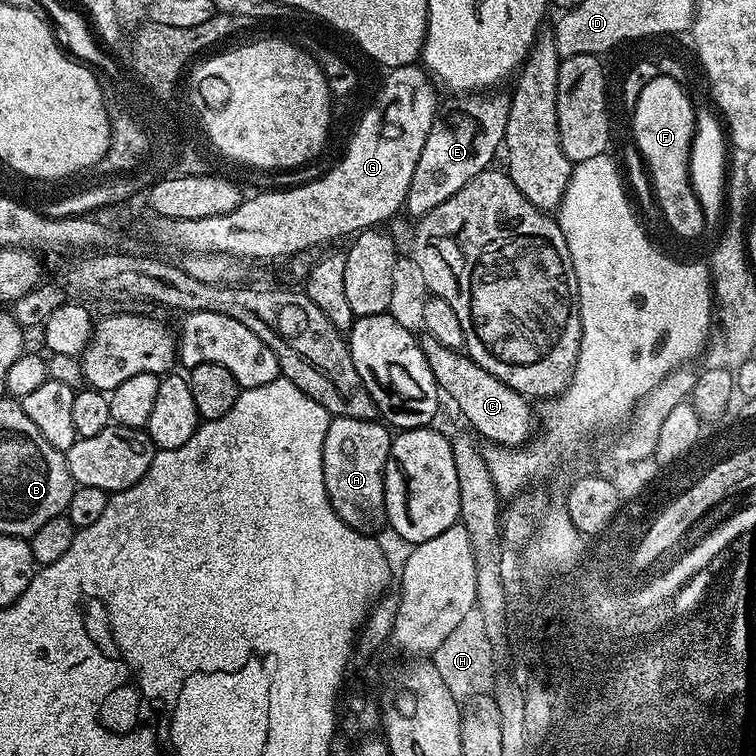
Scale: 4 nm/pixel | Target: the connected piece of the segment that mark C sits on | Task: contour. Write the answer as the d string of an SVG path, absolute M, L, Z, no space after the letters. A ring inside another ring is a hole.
M427 334L419 337L420 349L426 354L426 362L430 362L430 374L434 374L436 384L441 393L456 403L456 408L468 419L468 424L480 436L496 446L525 445L534 428L534 408L531 408L529 397L515 392L506 382L494 378L478 362L471 360L463 351L442 346L438 338Z

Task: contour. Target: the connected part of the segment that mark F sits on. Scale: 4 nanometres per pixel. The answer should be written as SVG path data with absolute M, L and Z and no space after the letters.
M661 75L647 83L632 104L632 136L636 139L636 148L640 151L645 166L648 167L648 176L652 179L652 192L656 195L656 204L660 207L660 212L664 215L669 230L684 240L692 240L695 236L705 234L706 227L702 206L699 205L698 198L695 197L695 191L691 186L690 170L688 169L692 136L695 134L696 128L694 100L693 97L690 98L684 93L684 89L686 88L683 83Z

